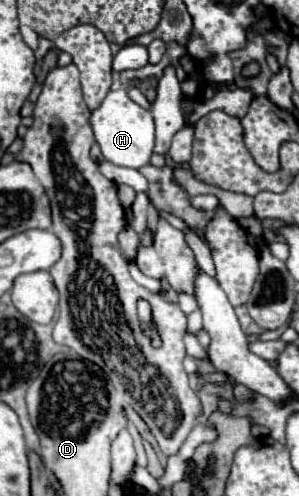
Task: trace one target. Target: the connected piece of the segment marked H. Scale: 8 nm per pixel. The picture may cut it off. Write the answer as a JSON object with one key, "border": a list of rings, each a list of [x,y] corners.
{"border":[[[124,88],[110,90],[102,104],[92,110],[90,114],[90,126],[94,132],[94,140],[102,150],[102,156],[116,164],[126,168],[140,168],[150,162],[152,148],[154,148],[154,120],[150,110],[144,110],[136,102],[130,100],[128,92]]]}

